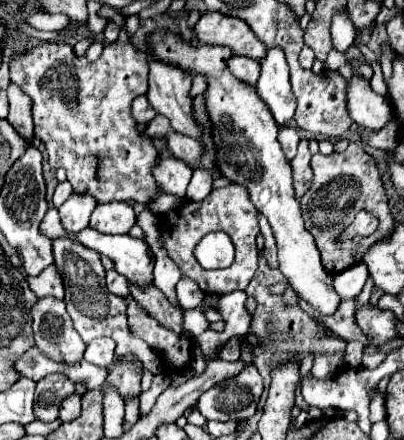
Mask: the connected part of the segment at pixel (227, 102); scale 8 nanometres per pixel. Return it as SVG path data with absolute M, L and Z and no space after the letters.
M167 30L151 32L147 44L149 44L147 50L151 52L151 56L155 56L155 60L175 64L177 68L191 72L191 76L201 74L207 78L205 110L213 126L211 134L217 150L217 170L229 182L243 184L255 208L269 220L279 248L279 270L291 282L297 296L305 298L319 312L333 314L341 298L333 290L333 276L323 270L315 240L303 224L301 208L299 202L295 200L295 192L291 186L293 170L291 164L287 164L283 150L277 142L279 126L271 116L267 104L263 104L263 100L255 92L255 86L243 84L227 70L227 62L223 58L231 56L231 48L193 46Z

